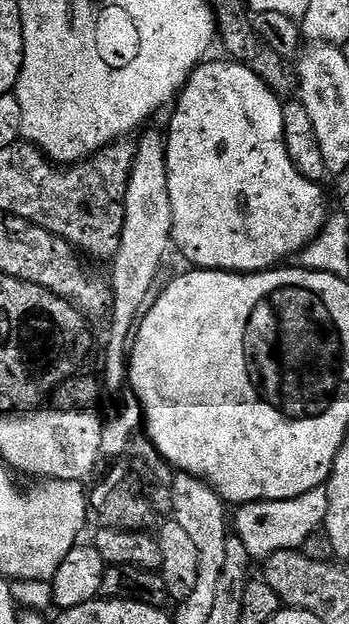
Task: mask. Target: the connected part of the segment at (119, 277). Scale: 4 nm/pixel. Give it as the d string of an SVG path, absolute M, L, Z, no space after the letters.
M148 130L141 134L144 135L134 147L134 166L131 168L129 186L126 187L125 226L118 252L111 260L111 328L105 346L105 372L101 374L104 395L109 398L117 396L126 387L129 355L124 352L124 342L133 325L133 316L142 305L153 280L162 271L162 262L173 242L173 210L169 195L166 135L162 131Z

